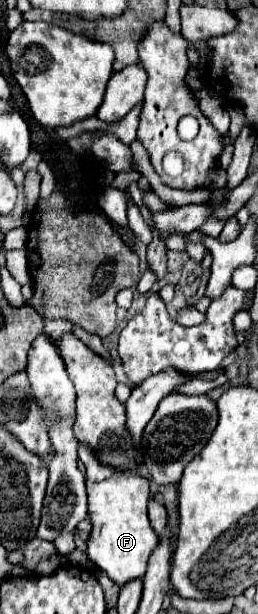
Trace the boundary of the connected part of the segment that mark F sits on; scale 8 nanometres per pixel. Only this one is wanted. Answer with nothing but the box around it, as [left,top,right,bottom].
[78,444,158,586]

